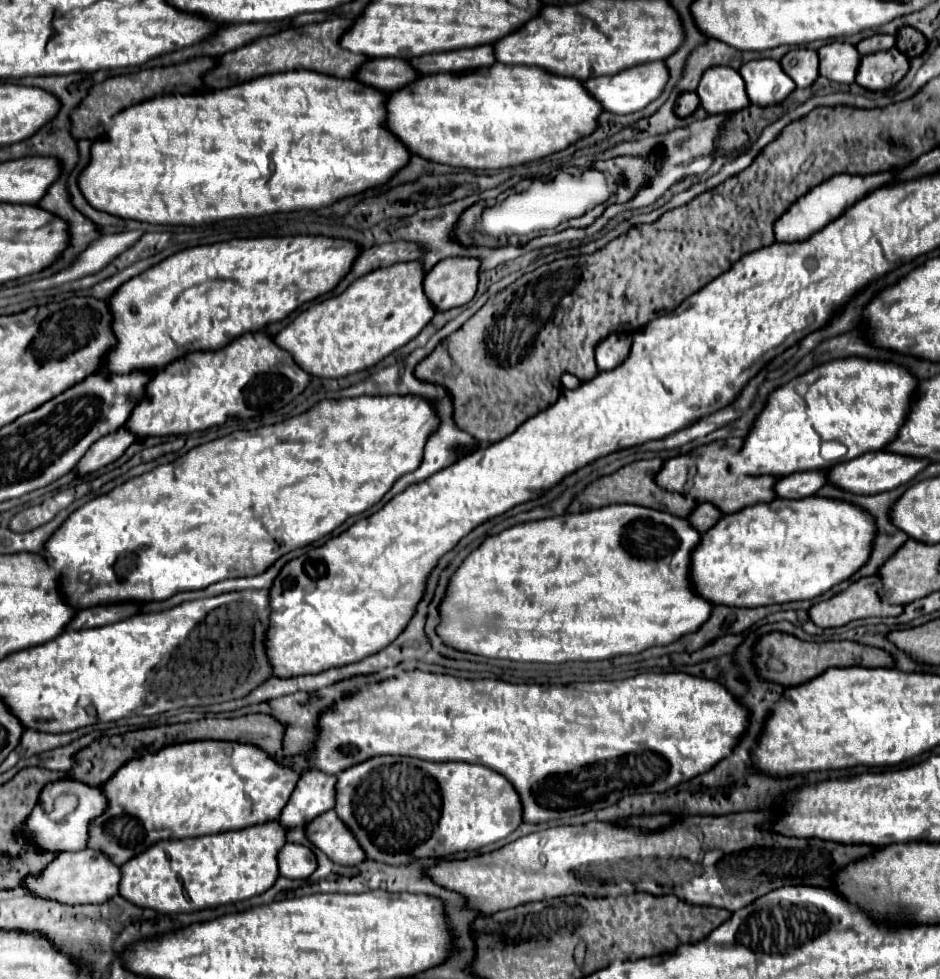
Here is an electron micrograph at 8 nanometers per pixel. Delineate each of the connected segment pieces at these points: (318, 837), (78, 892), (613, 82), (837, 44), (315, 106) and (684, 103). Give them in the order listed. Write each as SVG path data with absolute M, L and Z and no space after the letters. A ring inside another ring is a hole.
M331 811L321 813L313 821L309 821L305 825L305 835L337 865L357 865L365 859L365 853L357 845L353 833Z
M83 849L77 853L59 853L39 877L31 877L31 881L27 881L27 891L31 897L47 897L49 901L59 901L65 905L103 903L119 893L119 875L119 867L99 851Z
M653 61L653 63L629 67L611 77L591 77L583 85L603 105L605 111L615 113L615 115L627 115L627 113L641 111L649 103L653 103L663 93L667 81L669 81L669 69L667 69L665 61Z
M833 41L823 45L819 51L819 73L837 83L855 83L855 73L861 55L857 48L845 41Z
M287 71L287 73L273 73L263 75L253 81L209 91L201 95L163 95L155 97L137 105L131 105L123 109L121 113L115 113L105 119L107 133L91 147L91 163L85 167L85 171L79 175L79 187L87 201L101 211L113 213L117 217L137 219L151 225L205 225L215 223L223 219L249 219L255 217L255 209L261 211L261 215L273 215L273 213L289 213L289 211L301 211L301 209L319 209L329 207L345 197L359 195L367 189L381 187L391 181L407 161L411 161L411 153L407 153L407 145L403 145L391 129L387 129L387 93L381 89L371 89L371 85L363 85L357 79L339 79L333 75L317 73L317 71Z
M683 93L675 103L677 117L689 117L699 107L699 95L697 93Z

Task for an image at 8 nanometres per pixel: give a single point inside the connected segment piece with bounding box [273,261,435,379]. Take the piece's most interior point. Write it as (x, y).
(380, 312)

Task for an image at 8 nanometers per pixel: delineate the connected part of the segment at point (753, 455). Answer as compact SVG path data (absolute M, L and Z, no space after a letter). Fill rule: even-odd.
M843 357L817 365L769 395L741 453L729 459L731 469L747 475L779 477L823 469L819 437L845 443L849 449L845 455L847 461L869 451L879 451L899 433L899 425L907 417L907 401L913 401L915 389L919 389L919 379L893 361Z

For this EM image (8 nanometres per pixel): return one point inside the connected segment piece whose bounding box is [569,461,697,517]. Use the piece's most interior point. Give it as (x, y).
(633, 484)

